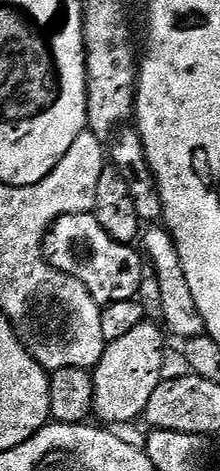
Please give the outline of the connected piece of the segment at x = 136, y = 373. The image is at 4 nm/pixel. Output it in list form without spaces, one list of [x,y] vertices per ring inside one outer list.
[[[151,321],[139,323],[134,329],[130,329],[130,333],[126,333],[126,337],[118,337],[118,341],[105,346],[99,363],[92,371],[96,402],[95,418],[104,419],[100,421],[109,424],[131,423],[143,416],[146,403],[153,396],[154,389],[158,389],[165,374],[163,373],[165,332],[157,327]]]

